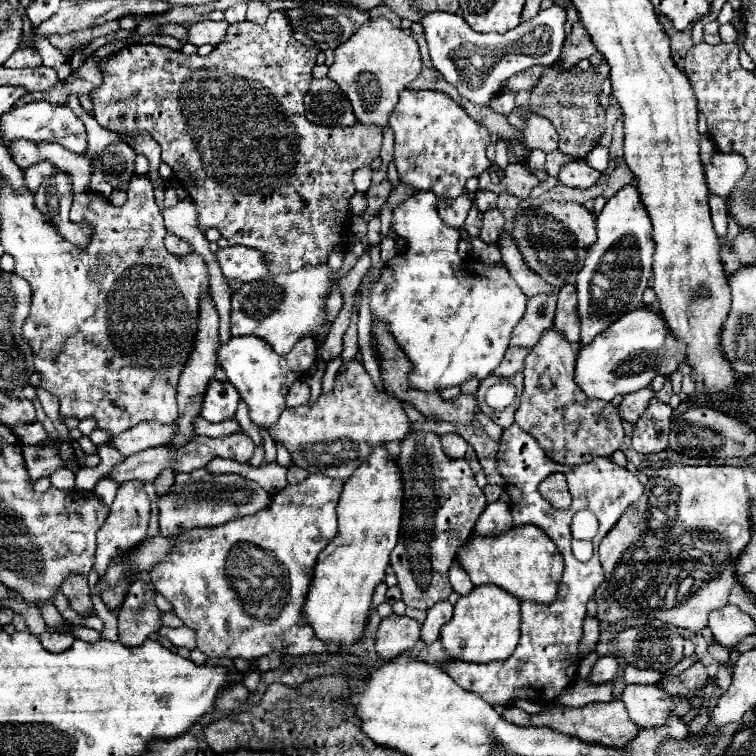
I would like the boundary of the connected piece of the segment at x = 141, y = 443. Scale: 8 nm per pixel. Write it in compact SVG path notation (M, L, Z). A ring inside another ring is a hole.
M141 422L137 424L137 428L129 428L114 436L109 443L125 456L129 456L147 448L169 444L175 432L177 432L175 424L165 426L159 422Z

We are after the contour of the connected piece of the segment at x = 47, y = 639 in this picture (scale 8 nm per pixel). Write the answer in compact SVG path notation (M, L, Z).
M43 632L39 638L49 652L63 652L73 644L73 636L63 632Z

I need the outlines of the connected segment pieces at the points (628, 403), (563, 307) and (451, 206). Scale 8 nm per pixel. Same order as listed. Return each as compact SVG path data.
M645 388L645 390L637 390L631 392L627 396L623 396L623 402L619 404L619 416L621 420L627 422L637 422L637 418L643 414L643 410L647 408L647 402L653 398L653 390Z
M565 284L557 294L557 314L555 314L555 328L565 334L565 338L573 344L579 344L581 324L577 316L577 292L573 284Z
M461 194L461 196L453 198L453 200L443 200L441 198L437 208L439 208L439 216L441 216L441 220L445 224L449 224L453 228L463 228L467 212L471 208L471 200L469 200L467 194Z

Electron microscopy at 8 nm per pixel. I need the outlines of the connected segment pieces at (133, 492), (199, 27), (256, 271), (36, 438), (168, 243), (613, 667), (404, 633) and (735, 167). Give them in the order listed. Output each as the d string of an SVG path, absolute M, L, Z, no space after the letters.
M125 482L119 486L117 496L111 504L111 512L105 520L105 524L101 526L101 530L97 532L97 552L95 552L95 570L99 574L105 574L109 562L113 558L117 558L119 554L131 550L133 546L137 546L141 540L145 540L147 536L147 522L149 522L149 498L147 492L143 490L143 482Z
M211 20L197 22L189 28L189 42L195 46L201 46L201 44L217 46L217 44L221 44L221 40L225 40L227 28L229 28L229 24L225 20L221 20L221 22L211 22Z
M227 246L217 252L217 262L229 284L243 284L267 276L265 258L255 248Z
M38 421L17 426L17 428L13 428L13 432L15 432L17 438L21 440L21 444L43 444L45 440L49 440L47 430L45 430L43 424Z
M167 232L167 236L165 236L165 248L175 256L185 256L185 254L193 252L191 244L187 244L185 240L181 240L179 236L175 236L171 232Z
M603 656L603 658L599 658L597 660L597 664L593 666L593 670L591 670L591 674L589 674L589 678L587 680L593 680L593 684L601 684L601 682L609 682L613 676L615 676L615 672L617 672L617 658L615 656Z
M391 614L381 620L379 630L377 630L377 640L375 640L375 650L381 658L391 660L399 656L405 650L415 648L419 642L419 624L417 620L409 616L399 616Z
M715 152L711 162L705 166L709 192L719 194L723 198L727 198L729 192L733 192L737 180L741 180L741 174L745 174L745 158L737 154Z

